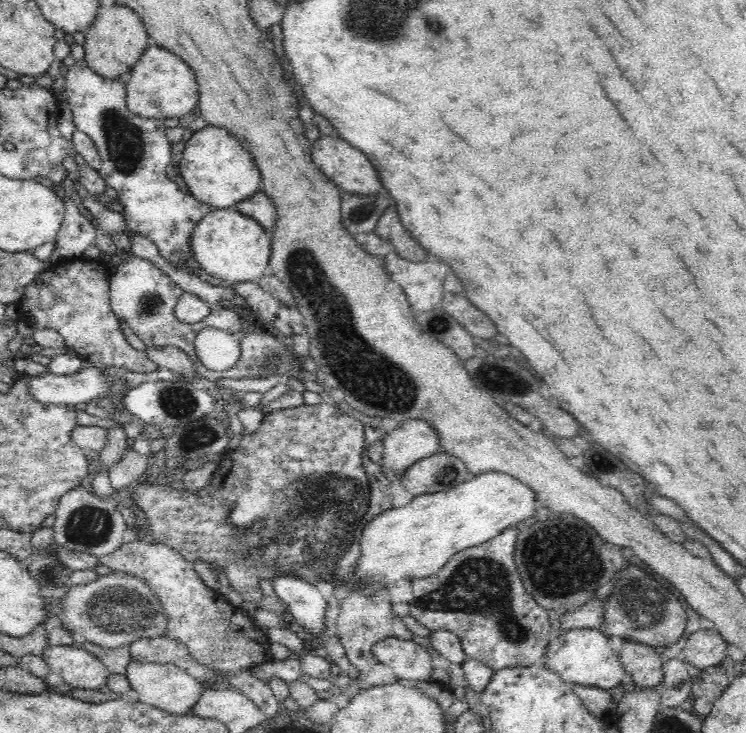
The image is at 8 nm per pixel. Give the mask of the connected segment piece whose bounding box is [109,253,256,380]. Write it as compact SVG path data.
M134 253L132 258L126 258L118 266L117 272L110 280L109 289L110 304L115 315L129 325L129 328L142 340L147 348L168 346L174 346L176 349L180 348L192 359L194 370L198 374L202 374L201 376L210 378L210 380L216 380L216 378L236 380L240 378L256 378L256 372L221 372L210 370L203 365L195 352L195 339L198 332L203 328L214 327L225 332L232 332L233 334L234 332L239 332L238 330L242 330L240 317L231 309L215 304L211 306L211 312L206 318L196 321L194 324L178 321L176 315L174 315L174 307L184 291L154 264L138 258Z

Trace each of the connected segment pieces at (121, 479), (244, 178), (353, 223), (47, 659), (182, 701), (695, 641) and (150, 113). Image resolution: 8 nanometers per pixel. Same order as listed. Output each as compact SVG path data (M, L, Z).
M126 448L124 456L109 469L109 480L115 491L120 491L135 481L144 478L149 460L153 462L153 452L136 452L133 448Z
M210 124L194 132L188 140L177 170L187 192L217 209L235 207L260 188L260 171L254 172L257 168L250 154L228 130Z
M340 188L340 197L344 229L354 236L357 233L375 231L378 222L386 213L386 208L394 204L394 200L384 188L370 195L354 195L353 192Z
M48 645L41 656L51 672L62 677L72 688L105 689L111 676L111 672L97 656L78 645Z
M131 660L126 668L131 690L139 695L139 702L160 708L174 715L189 715L189 711L196 705L202 692L203 684L175 664L160 664L159 662L138 662Z
M714 628L700 629L688 636L680 657L698 669L720 665L728 644Z
M151 43L126 76L126 92L129 111L144 118L181 119L198 104L198 84L188 64L169 50Z

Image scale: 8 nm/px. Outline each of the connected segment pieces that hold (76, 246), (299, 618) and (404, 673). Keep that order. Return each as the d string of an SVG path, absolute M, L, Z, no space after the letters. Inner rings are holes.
M66 200L65 203L66 218L55 240L51 265L57 265L63 260L83 258L84 250L97 238L95 222L82 216L79 203L74 200Z
M282 575L274 579L273 588L277 596L288 604L294 620L308 630L312 638L320 638L326 628L326 608L324 596L310 584L298 577Z
M390 637L373 646L373 655L392 668L397 680L405 683L428 682L432 676L432 662L427 649L415 642Z

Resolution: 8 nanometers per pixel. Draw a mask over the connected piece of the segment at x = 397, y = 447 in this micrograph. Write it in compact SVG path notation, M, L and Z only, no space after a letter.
M420 419L400 423L383 438L382 471L393 481L400 481L408 467L415 462L440 452L436 431Z

